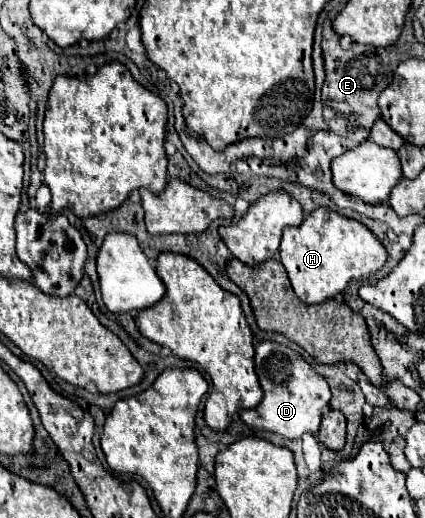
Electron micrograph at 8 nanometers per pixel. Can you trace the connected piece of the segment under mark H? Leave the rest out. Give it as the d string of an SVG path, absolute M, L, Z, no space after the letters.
M317 208L301 226L283 230L279 256L295 296L305 304L317 304L343 292L351 280L377 272L387 260L387 250L361 222L343 218L329 208Z

